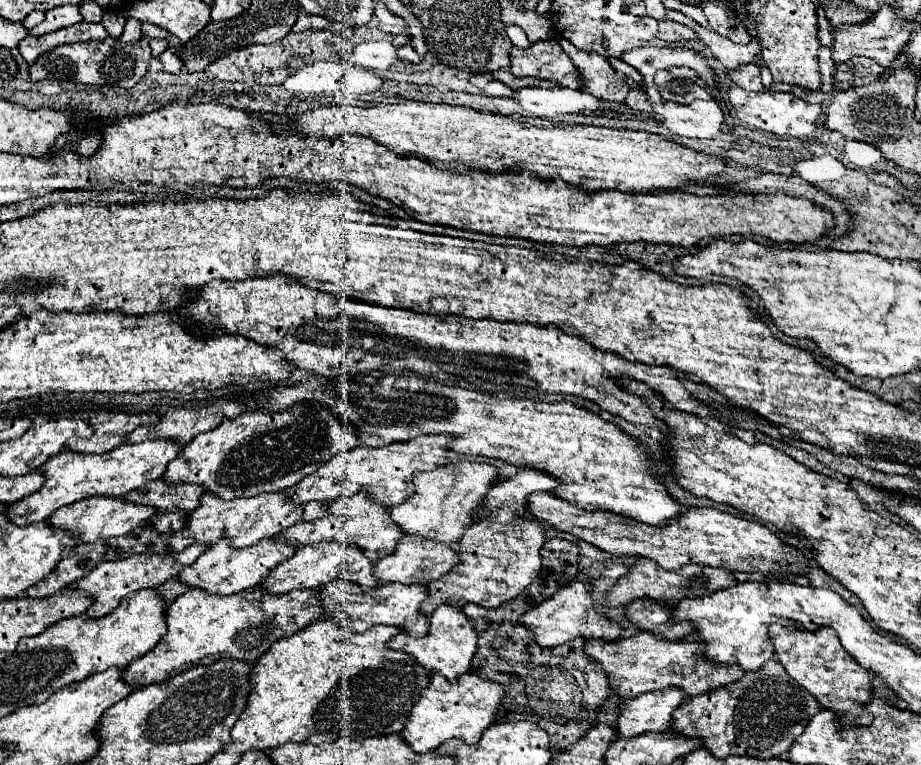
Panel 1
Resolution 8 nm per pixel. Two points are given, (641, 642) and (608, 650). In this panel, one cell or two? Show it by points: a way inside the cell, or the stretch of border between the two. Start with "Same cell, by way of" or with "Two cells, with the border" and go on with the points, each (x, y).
Same cell, by way of (625, 649)

